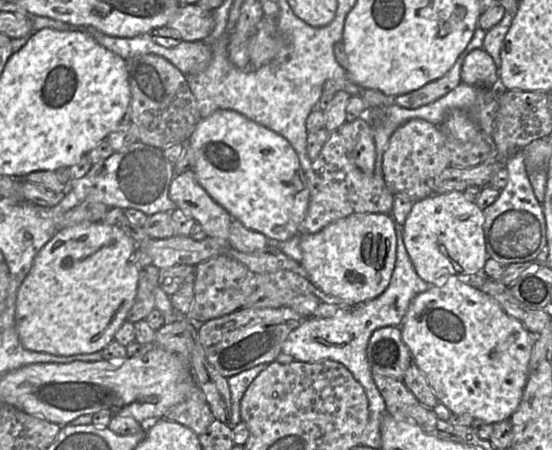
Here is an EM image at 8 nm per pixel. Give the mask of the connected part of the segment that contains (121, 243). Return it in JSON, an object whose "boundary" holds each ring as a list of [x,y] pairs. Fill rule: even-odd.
{"boundary":[[[104,222],[78,224],[56,232],[37,253],[17,292],[16,329],[22,346],[56,356],[100,352],[127,320],[138,290],[141,269],[136,265],[136,242],[119,226]]]}

